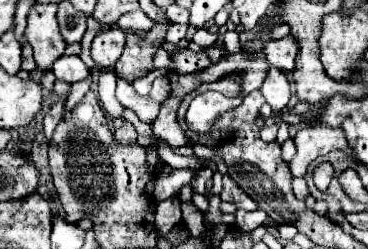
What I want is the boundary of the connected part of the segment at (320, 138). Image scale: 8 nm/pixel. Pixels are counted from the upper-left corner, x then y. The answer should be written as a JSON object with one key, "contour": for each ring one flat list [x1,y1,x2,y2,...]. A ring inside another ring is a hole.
{"contour":[[307,126,295,134,297,154,289,162,293,176,305,176,309,164,329,154,331,150,345,150,347,138,341,128,327,128,327,126]]}

